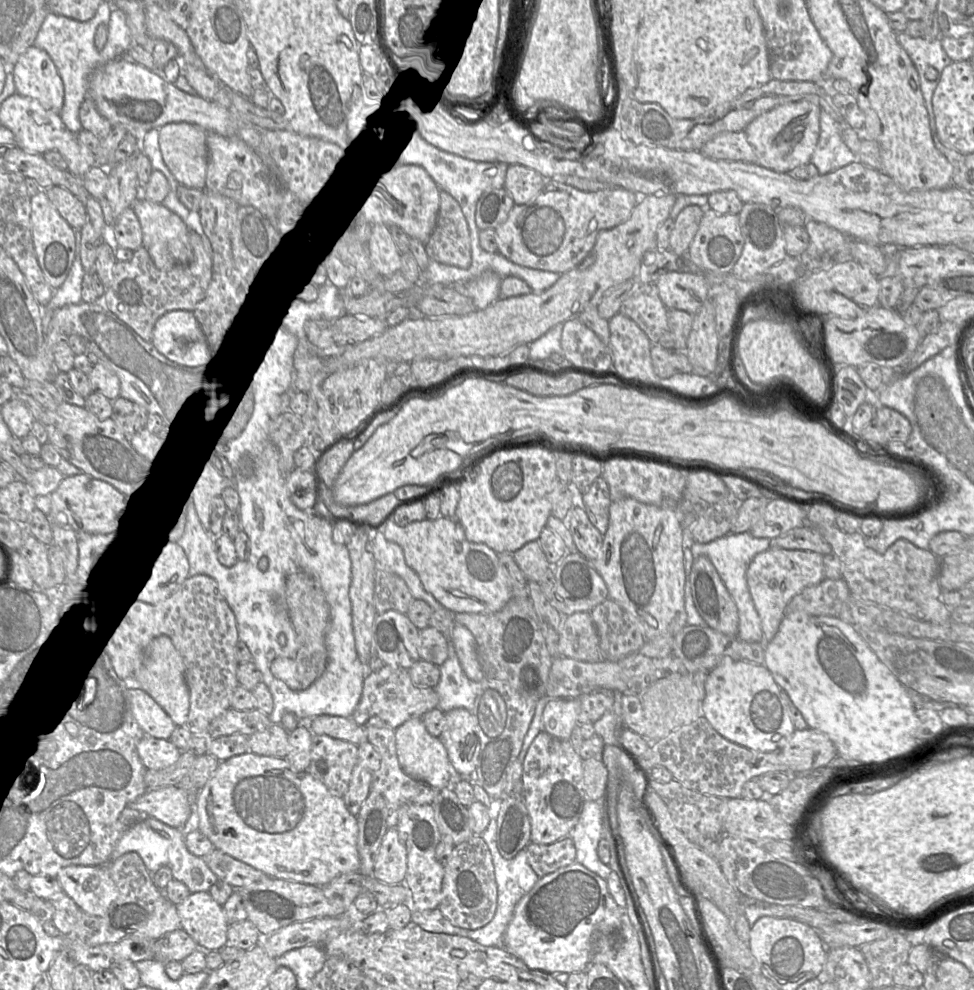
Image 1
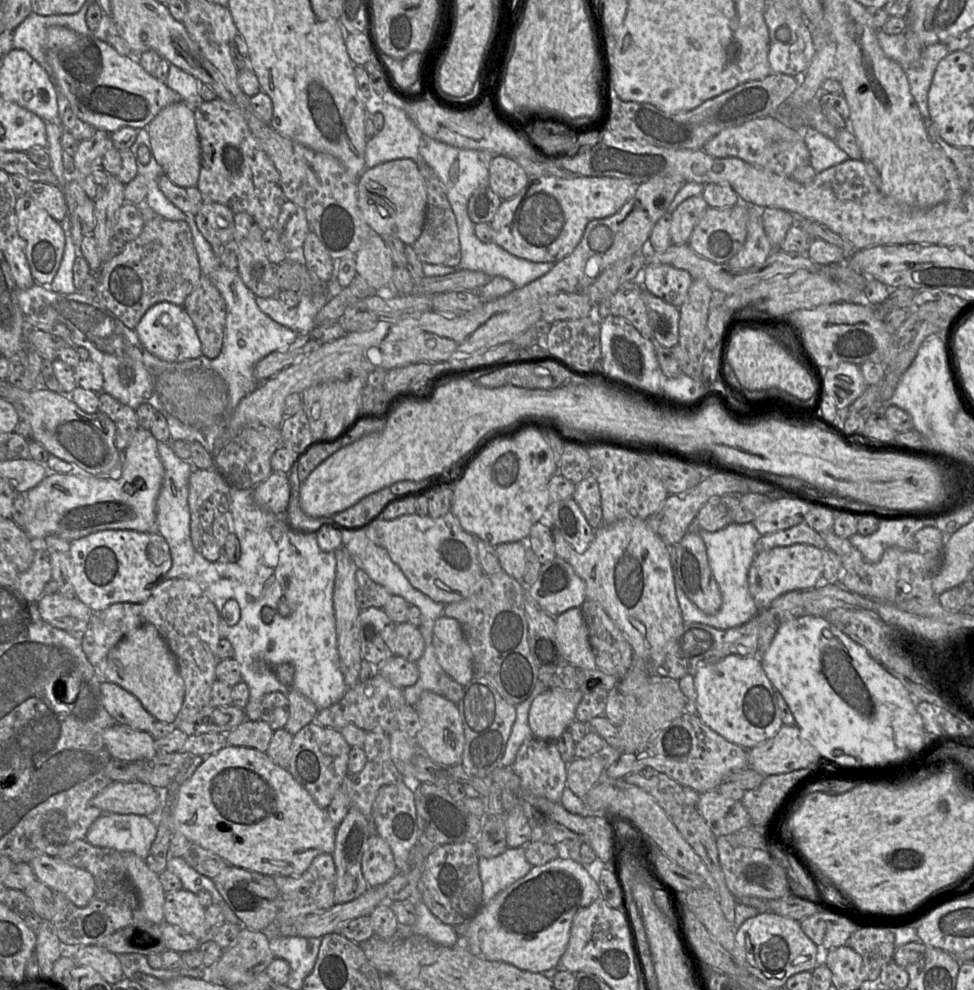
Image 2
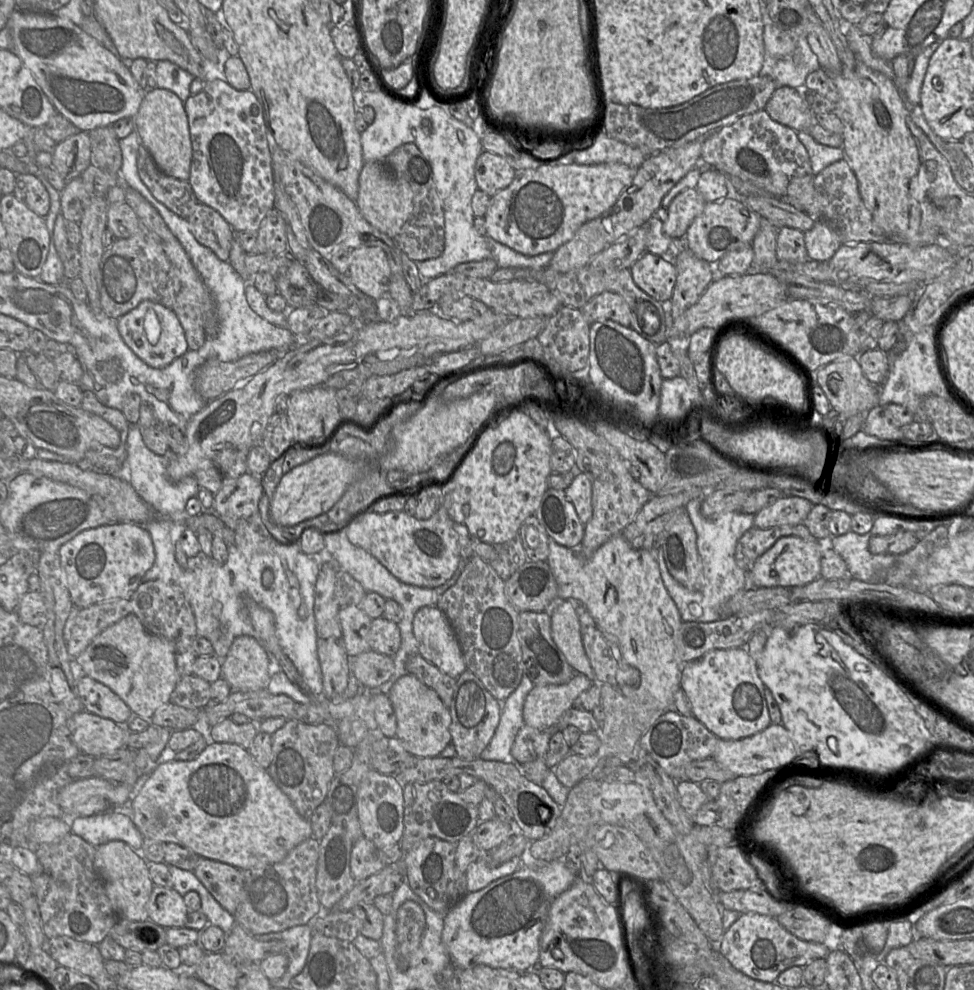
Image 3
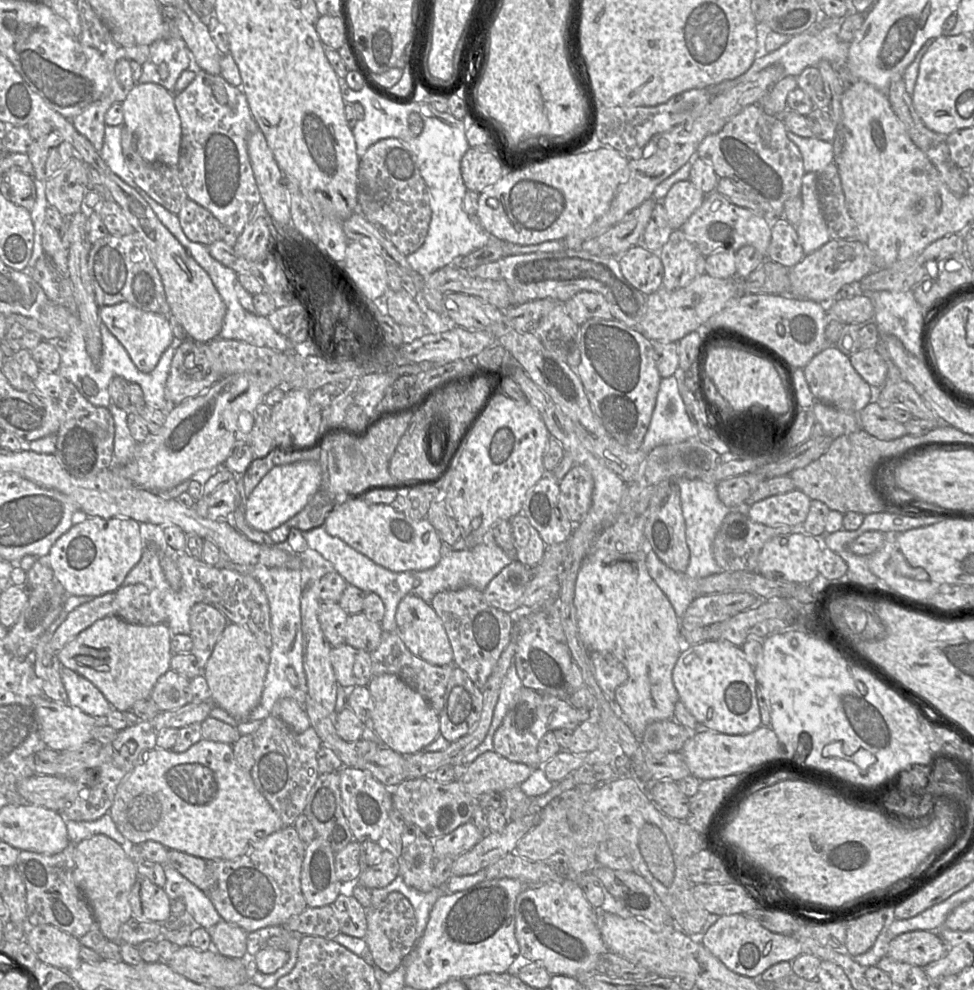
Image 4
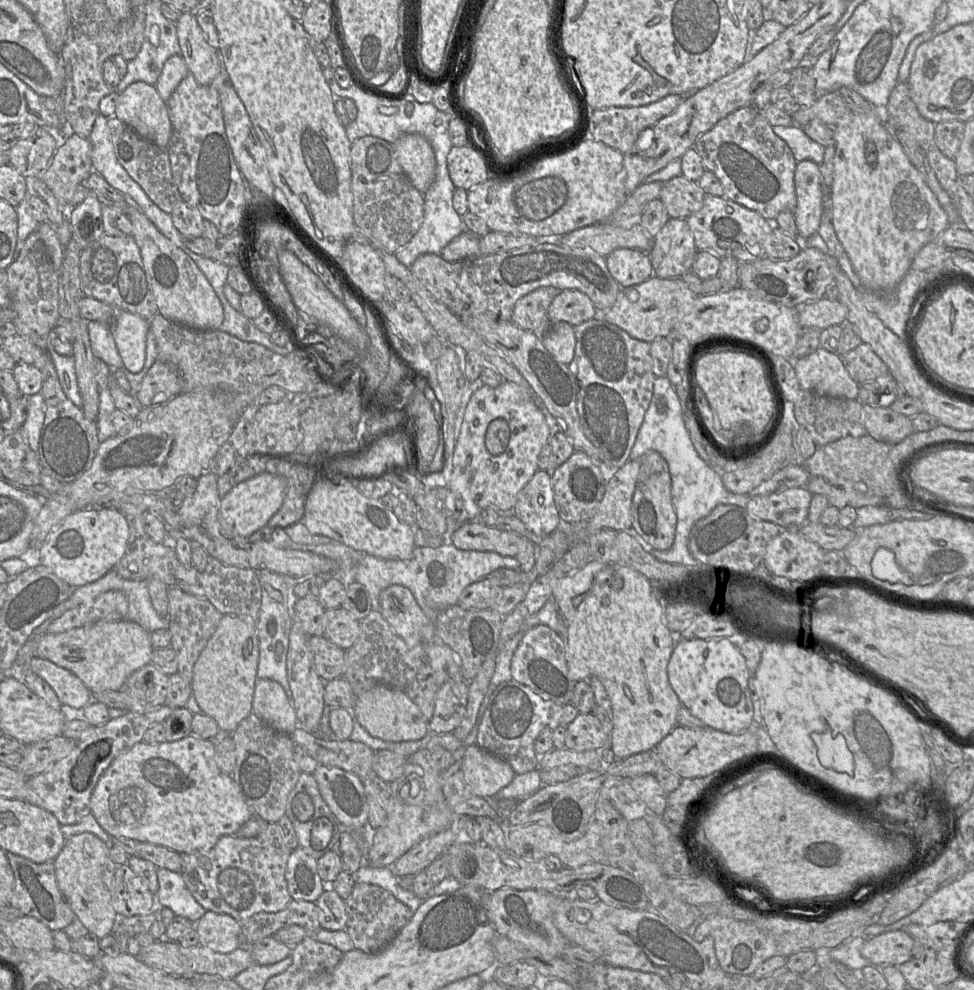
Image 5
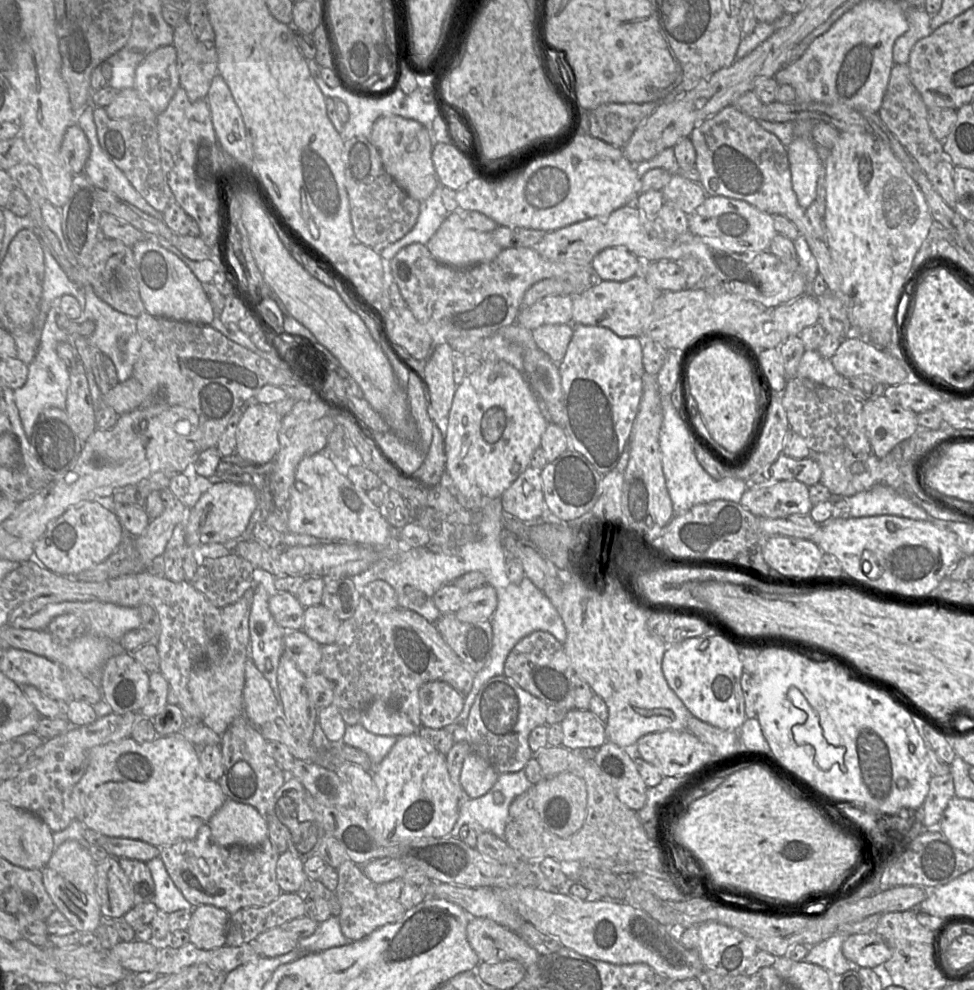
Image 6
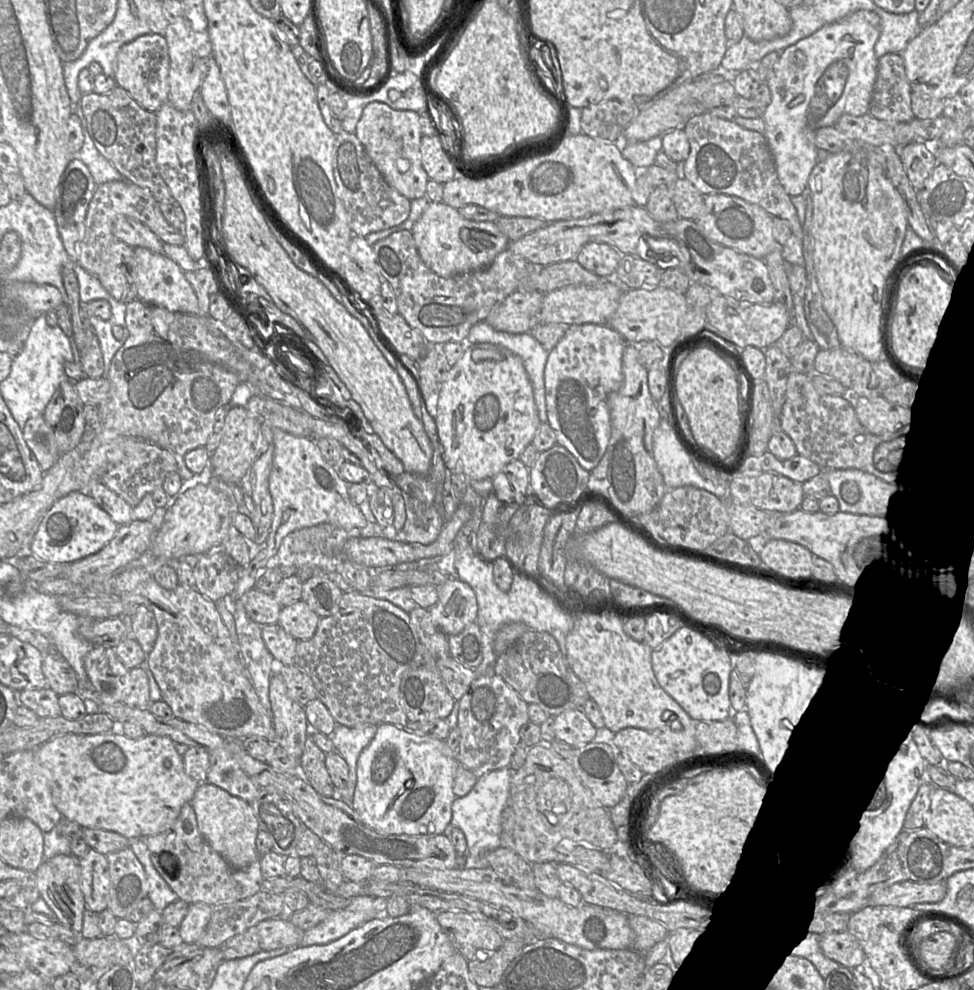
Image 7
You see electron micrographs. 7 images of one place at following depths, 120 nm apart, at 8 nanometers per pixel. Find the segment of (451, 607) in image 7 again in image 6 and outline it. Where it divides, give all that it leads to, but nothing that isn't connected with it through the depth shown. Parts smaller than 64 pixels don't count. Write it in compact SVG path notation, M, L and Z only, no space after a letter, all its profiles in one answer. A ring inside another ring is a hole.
M487 584L466 591L455 616L458 620L466 623L490 620L496 610L497 602L496 590Z

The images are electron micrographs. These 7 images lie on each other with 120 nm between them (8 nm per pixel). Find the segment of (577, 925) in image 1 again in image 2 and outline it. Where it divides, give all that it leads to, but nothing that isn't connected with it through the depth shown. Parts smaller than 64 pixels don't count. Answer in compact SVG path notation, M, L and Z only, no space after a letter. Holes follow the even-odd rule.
M562 854L541 866L533 866L523 878L501 891L466 924L458 944L490 961L511 964L532 973L558 968L567 949L575 915L600 898L598 883L586 868Z

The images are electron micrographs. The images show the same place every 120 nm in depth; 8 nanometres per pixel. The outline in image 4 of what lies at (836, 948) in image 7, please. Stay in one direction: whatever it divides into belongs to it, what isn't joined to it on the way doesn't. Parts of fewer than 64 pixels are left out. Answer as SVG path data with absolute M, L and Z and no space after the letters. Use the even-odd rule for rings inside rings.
M910 931L894 937L887 956L911 965L924 967L947 954L947 948L937 932Z

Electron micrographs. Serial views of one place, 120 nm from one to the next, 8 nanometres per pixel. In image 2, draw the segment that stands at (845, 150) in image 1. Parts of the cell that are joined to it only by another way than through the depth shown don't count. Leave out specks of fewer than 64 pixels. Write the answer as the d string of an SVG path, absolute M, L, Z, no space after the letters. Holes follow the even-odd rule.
M810 126L796 129L801 132L810 152L810 165L816 173L840 164L850 157L830 138L824 136Z

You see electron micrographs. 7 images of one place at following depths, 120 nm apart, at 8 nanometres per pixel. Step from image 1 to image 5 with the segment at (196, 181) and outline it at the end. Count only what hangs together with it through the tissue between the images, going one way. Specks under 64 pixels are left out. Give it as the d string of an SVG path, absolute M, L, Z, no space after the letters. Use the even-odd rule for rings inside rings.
M145 82L129 85L118 96L115 115L141 137L160 148L168 148L172 125L167 103L154 85Z

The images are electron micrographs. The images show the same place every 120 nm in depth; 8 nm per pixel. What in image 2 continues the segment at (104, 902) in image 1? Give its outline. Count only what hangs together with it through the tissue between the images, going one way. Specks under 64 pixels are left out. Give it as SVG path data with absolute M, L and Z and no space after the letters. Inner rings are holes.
M48 855L36 856L28 864L32 868L36 879L53 891L63 894L77 907L87 906L93 898L95 893L95 881L88 871Z

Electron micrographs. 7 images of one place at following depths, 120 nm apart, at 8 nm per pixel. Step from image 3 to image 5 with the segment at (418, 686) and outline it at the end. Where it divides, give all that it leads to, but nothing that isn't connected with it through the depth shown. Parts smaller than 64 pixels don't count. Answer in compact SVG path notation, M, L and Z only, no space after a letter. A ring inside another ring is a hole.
M374 685L358 696L354 718L371 736L388 742L421 740L430 732L419 707L404 692L384 685Z

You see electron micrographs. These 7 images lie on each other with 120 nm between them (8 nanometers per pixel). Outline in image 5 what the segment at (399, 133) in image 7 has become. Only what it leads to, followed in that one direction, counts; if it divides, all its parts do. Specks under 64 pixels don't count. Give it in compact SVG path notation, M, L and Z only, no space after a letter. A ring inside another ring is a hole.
M402 135L393 143L398 161L414 187L422 194L436 176L436 158L429 141L422 135Z

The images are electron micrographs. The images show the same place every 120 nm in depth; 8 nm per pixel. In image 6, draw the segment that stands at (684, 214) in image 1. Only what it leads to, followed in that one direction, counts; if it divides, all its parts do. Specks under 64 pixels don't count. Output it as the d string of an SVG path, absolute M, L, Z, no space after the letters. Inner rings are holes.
M676 172L672 174L662 193L665 202L673 204L688 216L701 209L707 196L700 182L692 181Z

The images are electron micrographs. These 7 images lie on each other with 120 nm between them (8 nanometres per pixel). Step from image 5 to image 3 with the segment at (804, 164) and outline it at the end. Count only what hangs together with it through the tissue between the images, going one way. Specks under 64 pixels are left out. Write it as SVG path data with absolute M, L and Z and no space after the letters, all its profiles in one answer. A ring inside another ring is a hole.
M822 222L804 232L805 246L811 260L828 262L841 246L836 235Z

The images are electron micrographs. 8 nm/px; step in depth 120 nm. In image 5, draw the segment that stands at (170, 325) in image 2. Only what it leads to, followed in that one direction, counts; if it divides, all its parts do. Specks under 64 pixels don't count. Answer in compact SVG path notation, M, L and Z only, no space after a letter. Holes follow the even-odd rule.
M90 297L82 298L78 307L86 320L98 321L109 327L124 367L131 373L139 373L146 359L149 321Z

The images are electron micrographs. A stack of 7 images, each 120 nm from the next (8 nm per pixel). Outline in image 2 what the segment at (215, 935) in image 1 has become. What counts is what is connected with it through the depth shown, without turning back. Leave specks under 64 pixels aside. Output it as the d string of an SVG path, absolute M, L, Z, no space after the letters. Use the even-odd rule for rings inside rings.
M181 889L166 893L164 922L178 927L199 941L204 941L211 933L205 919L205 909L197 895L190 891Z

